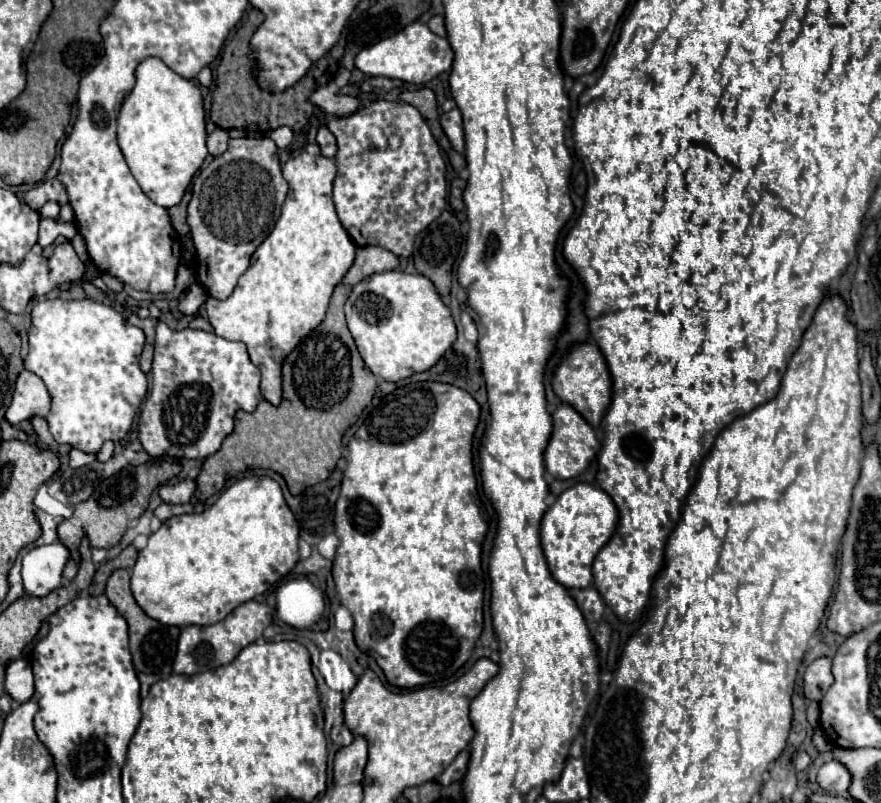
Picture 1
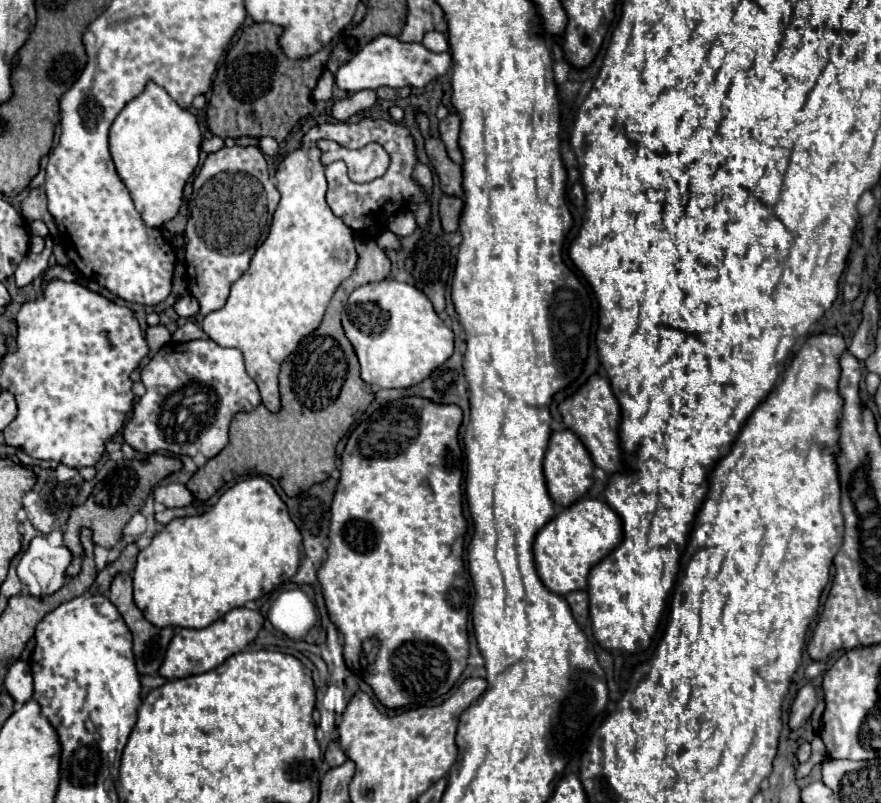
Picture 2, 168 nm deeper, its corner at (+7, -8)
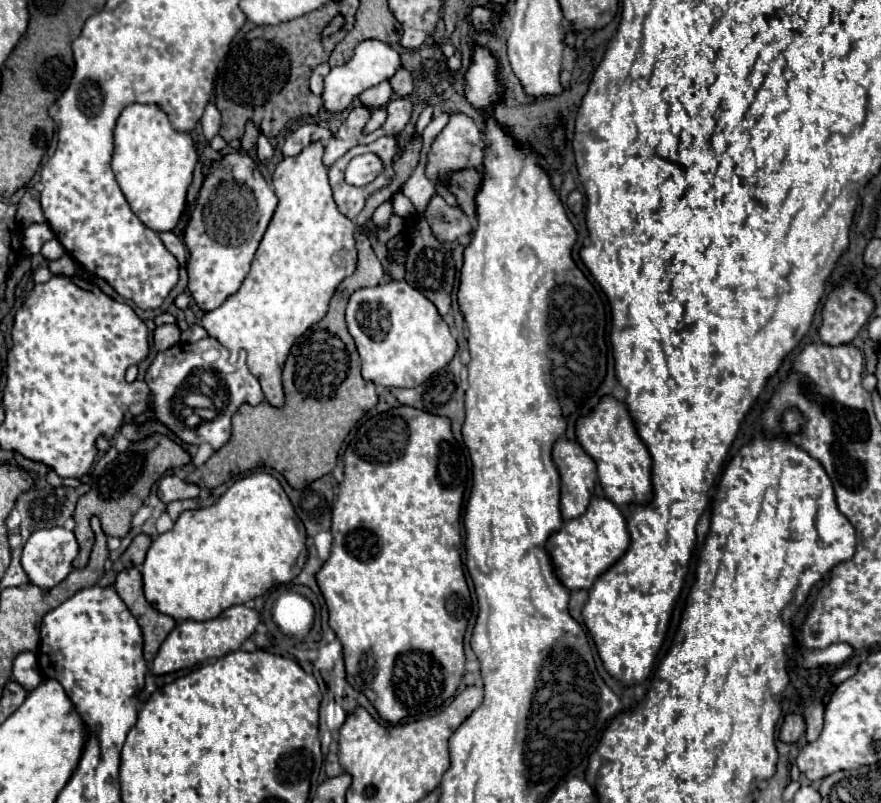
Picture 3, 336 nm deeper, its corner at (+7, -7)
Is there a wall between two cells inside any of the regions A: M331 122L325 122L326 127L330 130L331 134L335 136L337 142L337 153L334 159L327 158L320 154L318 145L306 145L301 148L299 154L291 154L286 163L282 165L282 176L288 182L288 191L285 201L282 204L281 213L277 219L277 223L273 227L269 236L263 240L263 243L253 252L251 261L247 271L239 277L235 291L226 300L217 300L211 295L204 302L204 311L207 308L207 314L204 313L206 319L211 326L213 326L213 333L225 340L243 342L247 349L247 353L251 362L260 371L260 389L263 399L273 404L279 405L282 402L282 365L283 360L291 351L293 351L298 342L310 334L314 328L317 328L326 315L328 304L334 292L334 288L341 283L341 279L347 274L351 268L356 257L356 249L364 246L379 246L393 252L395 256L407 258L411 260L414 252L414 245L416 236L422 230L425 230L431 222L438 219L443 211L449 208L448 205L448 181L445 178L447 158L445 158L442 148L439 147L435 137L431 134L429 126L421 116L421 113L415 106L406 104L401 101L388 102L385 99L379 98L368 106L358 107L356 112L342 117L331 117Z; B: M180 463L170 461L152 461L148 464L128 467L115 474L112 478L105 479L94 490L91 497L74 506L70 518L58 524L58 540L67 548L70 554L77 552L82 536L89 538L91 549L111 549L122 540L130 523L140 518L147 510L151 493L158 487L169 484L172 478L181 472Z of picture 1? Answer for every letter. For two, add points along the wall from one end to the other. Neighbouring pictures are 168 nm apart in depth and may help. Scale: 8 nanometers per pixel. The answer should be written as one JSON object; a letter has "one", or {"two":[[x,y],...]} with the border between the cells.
{"A":{"two":[[334,159],[336,171],[331,186],[332,202],[340,224],[357,247]]},"B":"one"}

